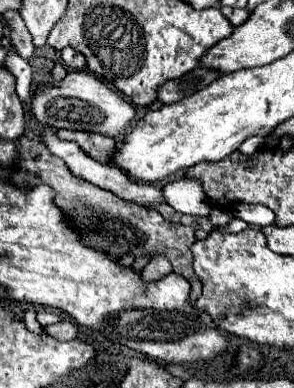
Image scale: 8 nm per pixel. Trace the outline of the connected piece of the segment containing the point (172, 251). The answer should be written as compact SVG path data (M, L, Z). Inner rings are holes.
M23 137L19 141L19 161L17 161L17 179L21 179L21 173L35 175L41 183L53 187L55 205L65 215L71 229L79 233L79 239L83 245L107 253L111 259L121 259L123 255L131 253L135 257L149 257L155 259L159 255L167 257L173 265L173 273L185 277L191 285L189 303L193 305L201 295L201 283L197 275L193 273L191 261L191 245L195 243L195 231L181 223L165 221L157 211L139 207L137 203L123 203L123 199L111 195L109 191L103 191L101 187L95 187L93 183L87 183L85 179L79 179L71 173L71 169L63 163L63 159L55 157L41 141L31 141Z

